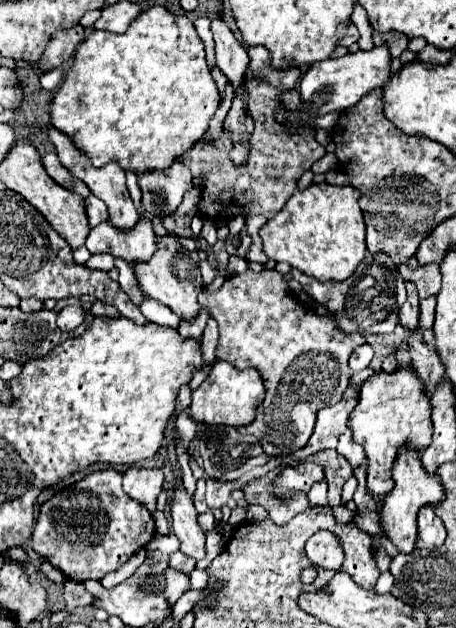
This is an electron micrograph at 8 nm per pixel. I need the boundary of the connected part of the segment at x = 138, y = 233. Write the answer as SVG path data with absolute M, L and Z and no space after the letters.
M140 219L130 231L114 229L110 223L100 223L90 231L86 249L92 255L110 253L132 265L134 261L148 261L148 257L152 257L156 251L156 235L146 219Z

